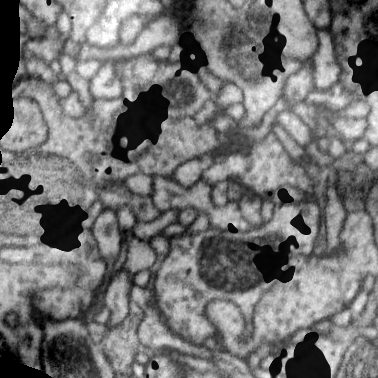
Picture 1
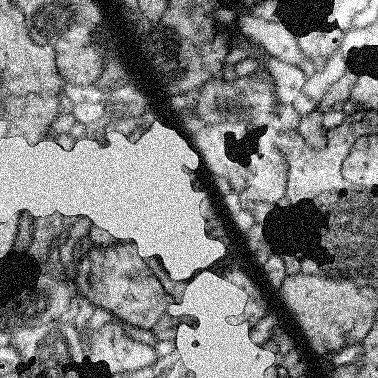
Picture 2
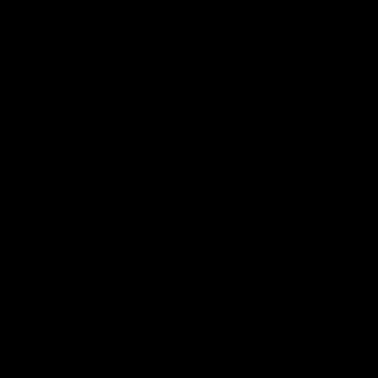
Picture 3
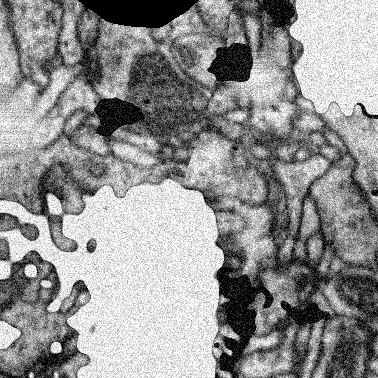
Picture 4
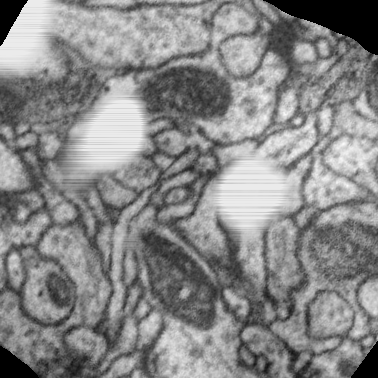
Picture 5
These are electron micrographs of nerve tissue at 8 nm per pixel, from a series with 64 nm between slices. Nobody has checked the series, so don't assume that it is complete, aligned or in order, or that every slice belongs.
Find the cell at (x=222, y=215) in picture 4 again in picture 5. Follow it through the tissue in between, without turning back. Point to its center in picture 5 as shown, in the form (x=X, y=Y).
(x=173, y=141)

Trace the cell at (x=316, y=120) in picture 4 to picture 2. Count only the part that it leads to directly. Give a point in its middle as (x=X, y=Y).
(x=88, y=113)

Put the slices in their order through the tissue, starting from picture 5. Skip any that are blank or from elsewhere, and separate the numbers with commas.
5, 1, 2, 4

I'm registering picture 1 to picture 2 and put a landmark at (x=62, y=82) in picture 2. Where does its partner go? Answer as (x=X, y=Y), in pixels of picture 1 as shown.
(x=376, y=100)

